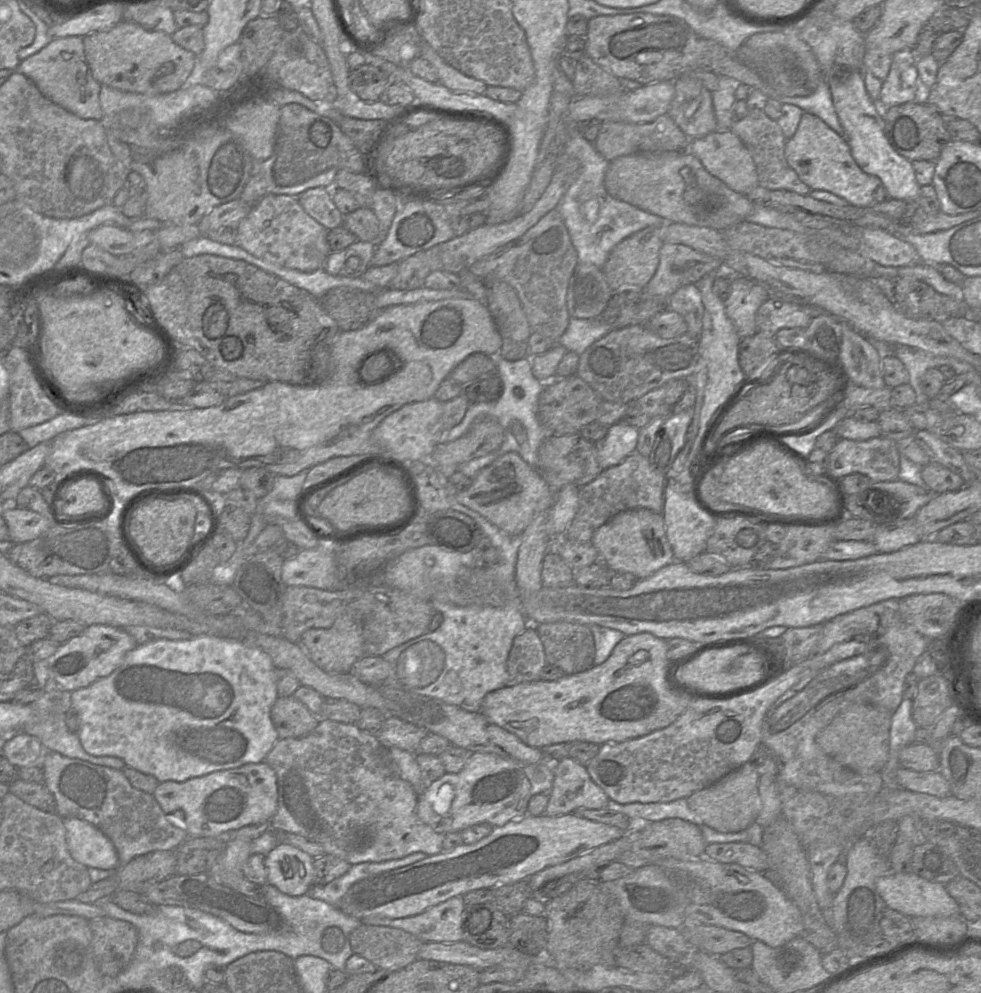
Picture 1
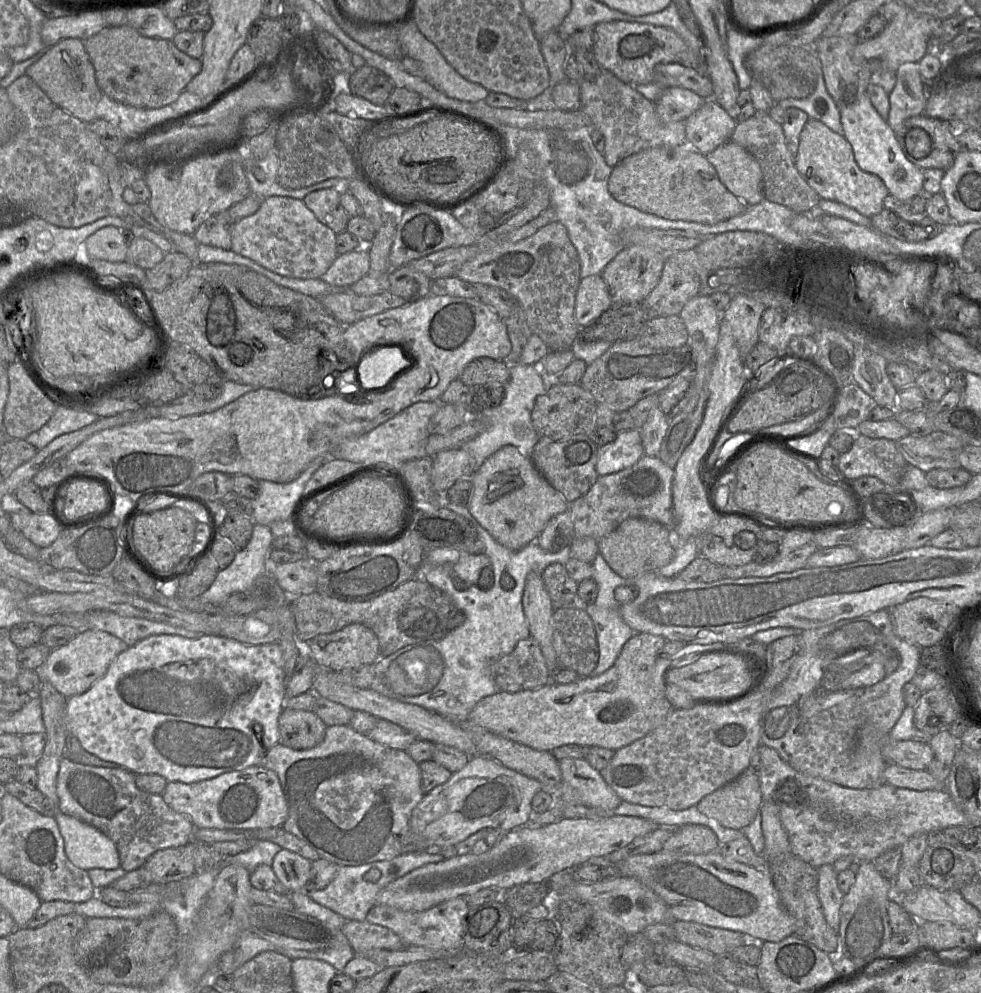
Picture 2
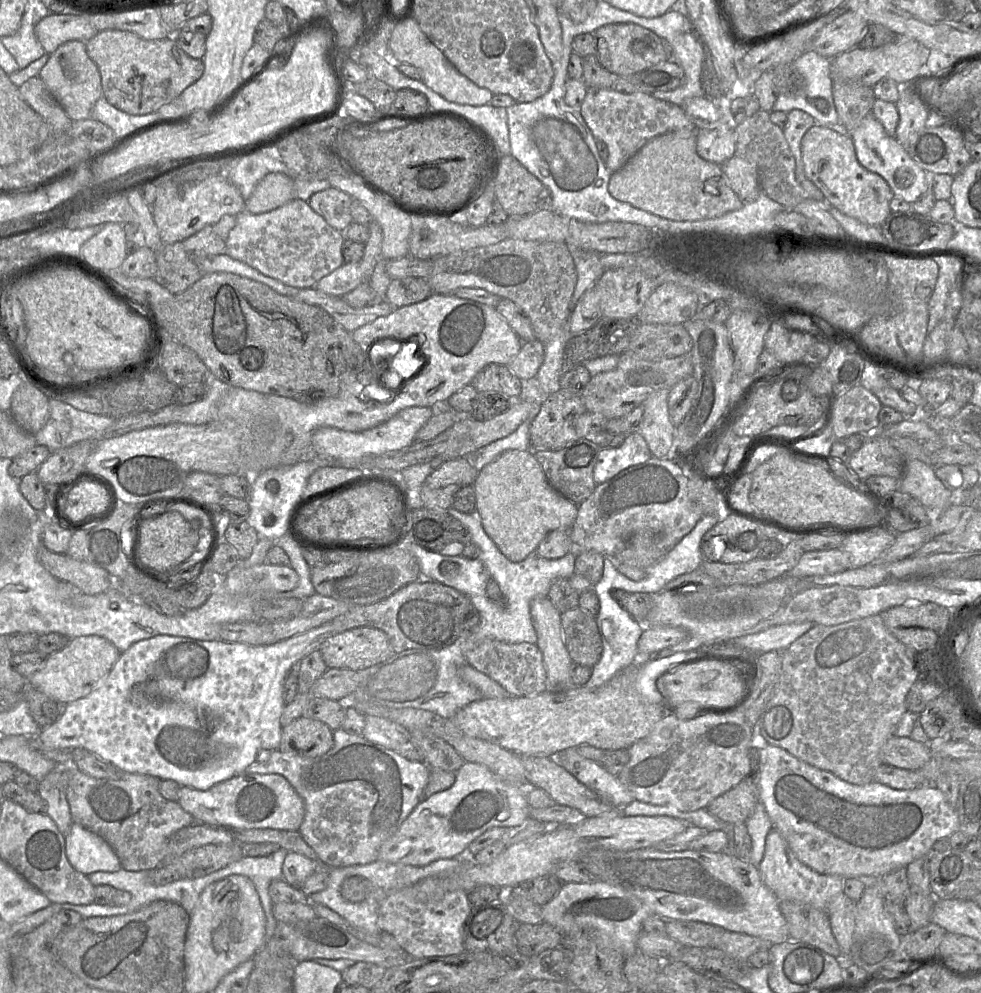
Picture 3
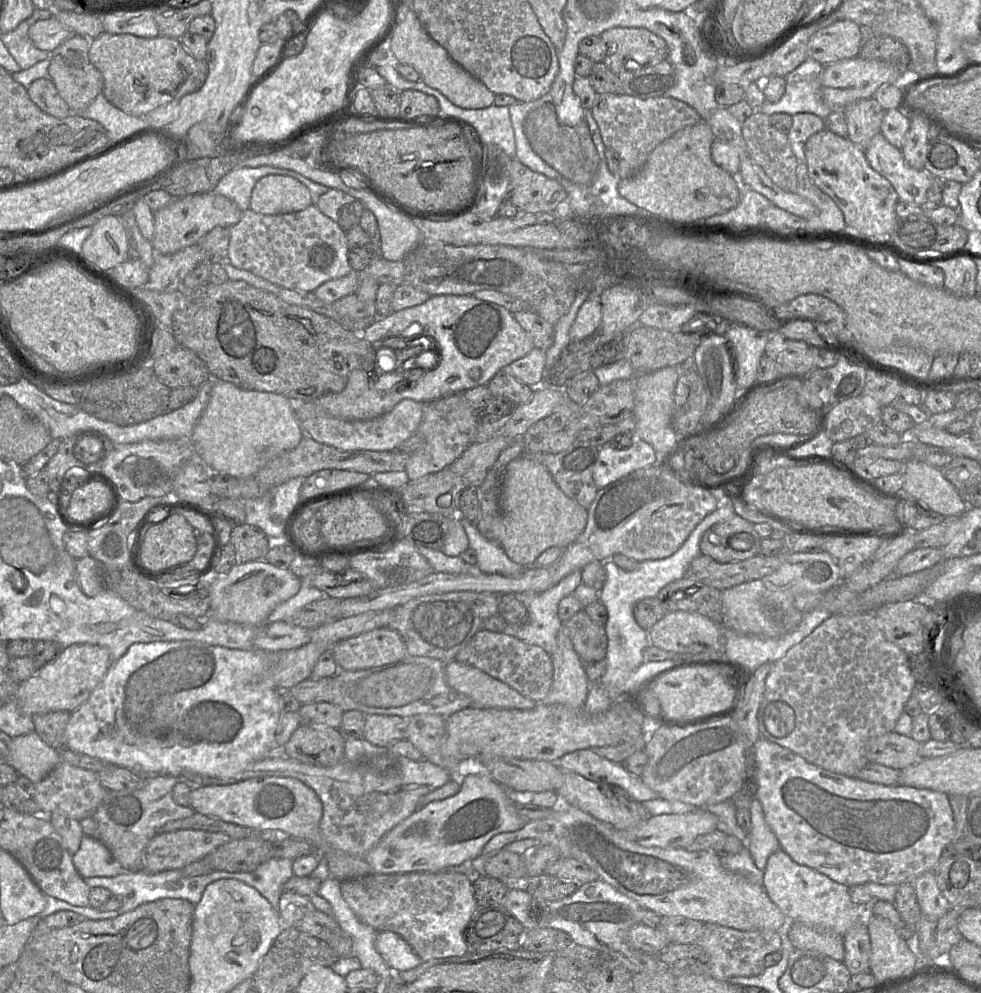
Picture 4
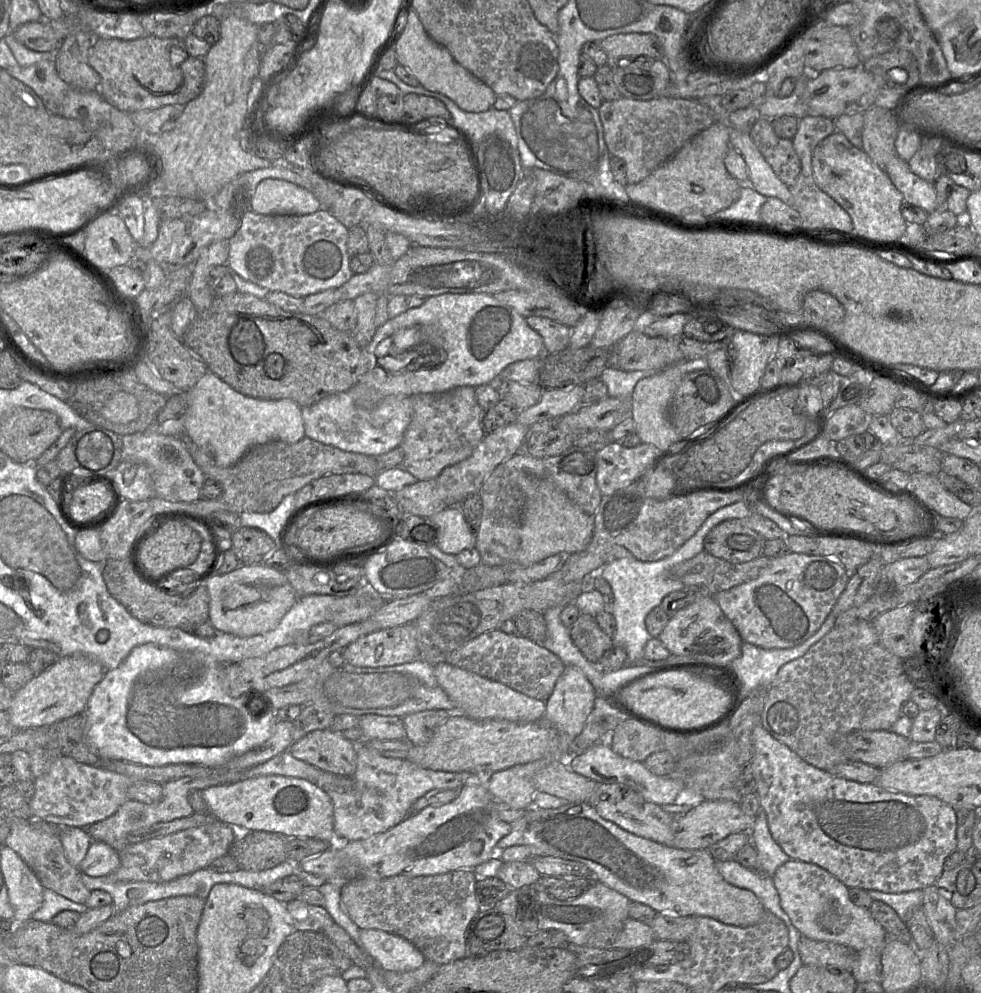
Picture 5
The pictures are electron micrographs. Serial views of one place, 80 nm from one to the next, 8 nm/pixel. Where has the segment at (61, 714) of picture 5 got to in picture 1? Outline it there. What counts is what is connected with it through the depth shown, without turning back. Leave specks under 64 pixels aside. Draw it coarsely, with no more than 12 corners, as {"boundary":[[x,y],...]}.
{"boundary":[[95,624],[46,659],[72,692],[117,669],[138,646],[123,628]]}

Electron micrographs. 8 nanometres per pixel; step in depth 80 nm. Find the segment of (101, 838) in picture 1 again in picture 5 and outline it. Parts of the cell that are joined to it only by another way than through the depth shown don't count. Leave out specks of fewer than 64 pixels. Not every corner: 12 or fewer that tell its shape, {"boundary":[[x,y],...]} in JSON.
{"boundary":[[92,841],[79,870],[88,876],[110,875],[118,852]]}

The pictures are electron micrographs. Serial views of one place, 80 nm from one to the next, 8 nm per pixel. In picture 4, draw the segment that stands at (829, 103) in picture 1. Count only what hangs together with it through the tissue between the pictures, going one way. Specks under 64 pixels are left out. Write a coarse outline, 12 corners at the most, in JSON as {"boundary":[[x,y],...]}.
{"boundary":[[807,58],[785,77],[778,102],[759,110],[826,119],[824,65]]}

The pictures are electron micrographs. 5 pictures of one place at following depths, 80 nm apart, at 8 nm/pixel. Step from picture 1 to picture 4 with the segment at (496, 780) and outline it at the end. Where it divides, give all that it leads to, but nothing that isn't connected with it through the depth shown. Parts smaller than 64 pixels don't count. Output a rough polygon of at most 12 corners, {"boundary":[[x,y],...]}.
{"boundary":[[488,774],[419,806],[365,856],[372,873],[469,864],[525,825]]}

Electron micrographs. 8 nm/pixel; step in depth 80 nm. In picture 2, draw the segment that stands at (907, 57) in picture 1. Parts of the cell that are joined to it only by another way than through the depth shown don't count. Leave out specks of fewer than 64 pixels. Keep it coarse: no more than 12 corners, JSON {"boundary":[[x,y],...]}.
{"boundary":[[904,63],[888,94],[893,131],[923,114],[927,101],[917,63]]}

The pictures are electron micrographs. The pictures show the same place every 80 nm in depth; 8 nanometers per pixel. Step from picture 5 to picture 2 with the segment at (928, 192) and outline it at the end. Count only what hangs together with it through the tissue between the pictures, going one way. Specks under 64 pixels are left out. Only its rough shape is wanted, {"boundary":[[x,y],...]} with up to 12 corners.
{"boundary":[[867,91],[840,108],[843,135],[863,171],[904,202],[923,170],[906,158]]}

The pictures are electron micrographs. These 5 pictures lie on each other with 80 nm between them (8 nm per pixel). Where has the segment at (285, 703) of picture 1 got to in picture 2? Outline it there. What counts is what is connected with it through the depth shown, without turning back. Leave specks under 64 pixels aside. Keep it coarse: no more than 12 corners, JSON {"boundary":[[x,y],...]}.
{"boundary":[[285,707],[281,744],[307,750],[327,725],[313,711]]}

